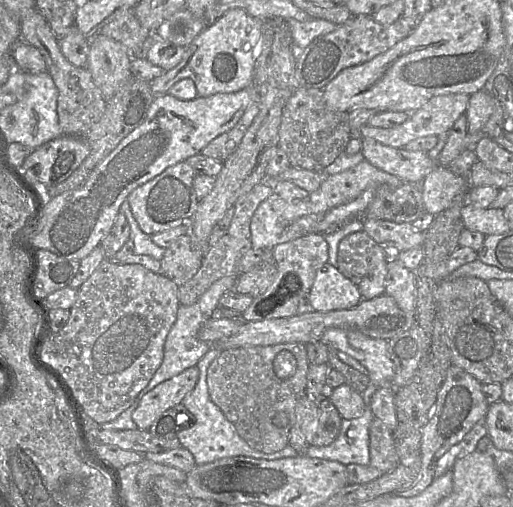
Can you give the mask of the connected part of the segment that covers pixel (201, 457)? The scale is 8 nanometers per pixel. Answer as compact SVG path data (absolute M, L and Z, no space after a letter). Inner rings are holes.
M212 346L207 353L199 360L199 379L194 389L187 393L182 400L182 404L194 416L194 425L187 429L182 429L177 433L177 439L181 446L187 449L193 456L196 465L214 462L228 457L245 456L255 459L276 460L281 458L293 458L299 453L290 445L283 450L266 454L252 449L237 433L234 425L224 416L221 409L210 399L207 386L207 369L212 361L219 355L221 349Z

